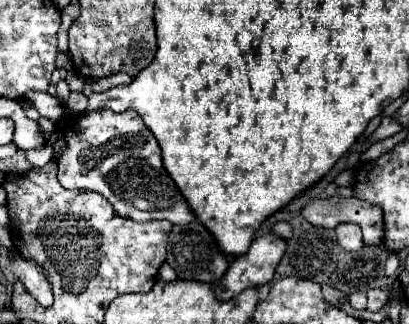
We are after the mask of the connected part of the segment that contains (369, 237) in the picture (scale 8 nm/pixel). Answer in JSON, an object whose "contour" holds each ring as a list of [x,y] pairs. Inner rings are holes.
{"contour":[[[331,197],[331,199],[315,199],[311,201],[303,213],[301,213],[309,223],[321,225],[321,227],[337,227],[339,223],[355,223],[363,229],[363,239],[365,245],[379,245],[385,239],[383,231],[383,209],[379,205],[361,201],[357,197],[351,199],[341,199],[341,197]]]}

